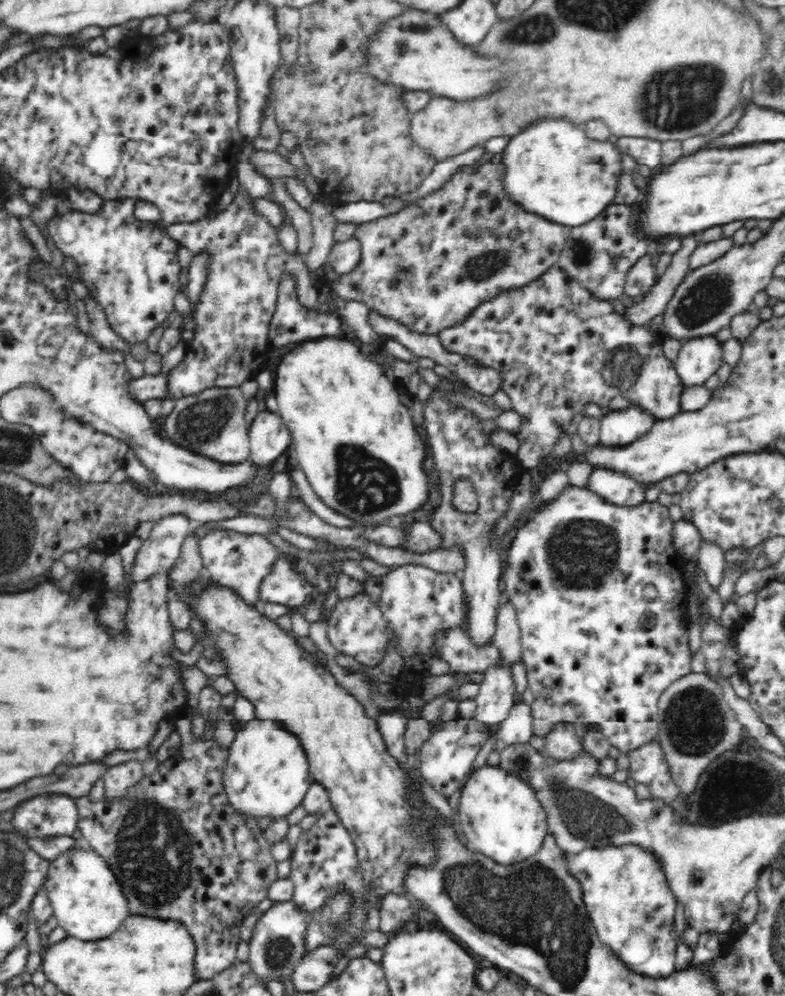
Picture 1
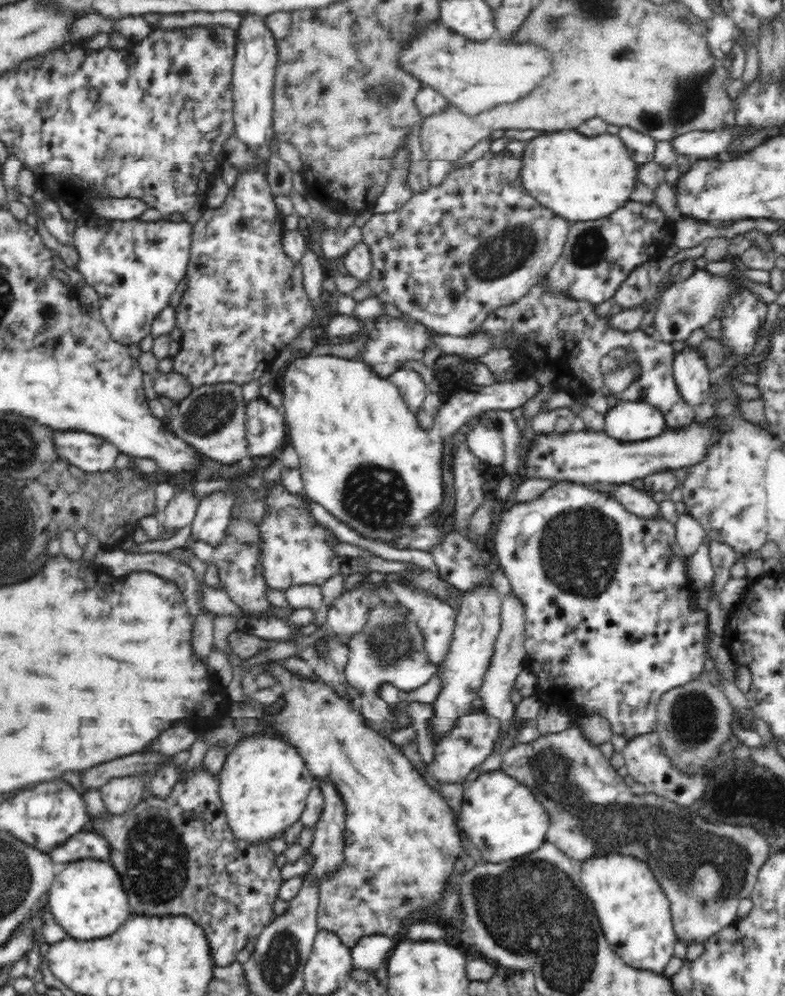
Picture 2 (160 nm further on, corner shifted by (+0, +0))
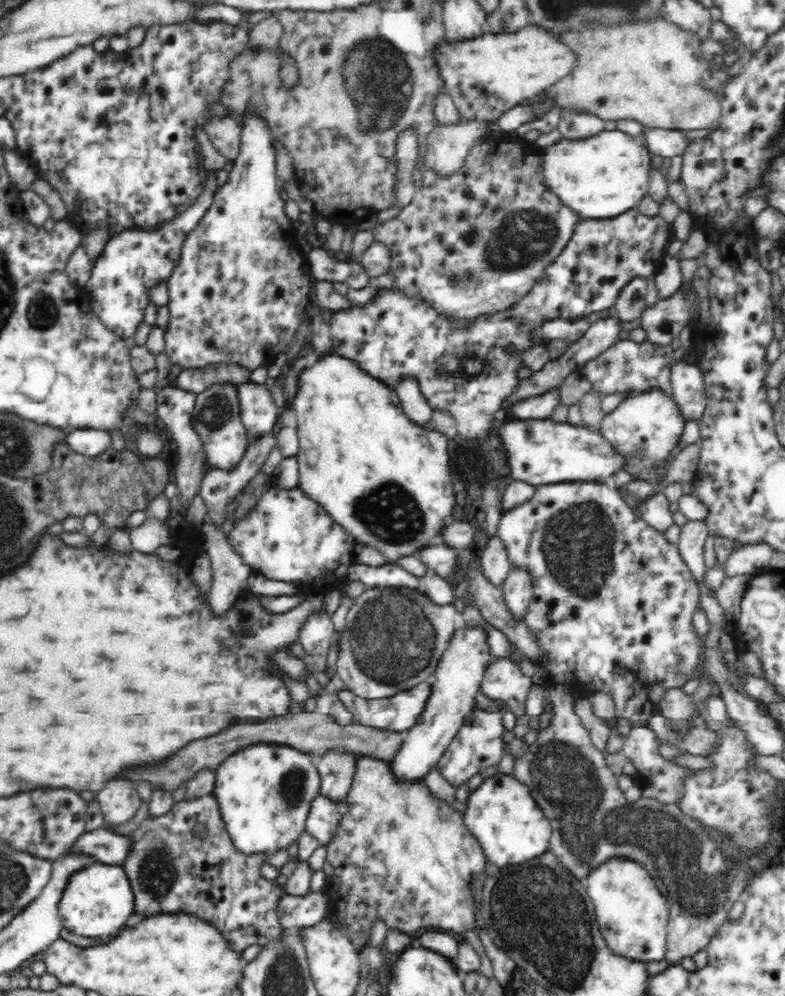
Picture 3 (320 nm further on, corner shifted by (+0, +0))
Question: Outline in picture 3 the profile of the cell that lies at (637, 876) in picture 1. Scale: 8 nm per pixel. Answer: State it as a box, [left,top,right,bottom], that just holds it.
[586,858,668,963]

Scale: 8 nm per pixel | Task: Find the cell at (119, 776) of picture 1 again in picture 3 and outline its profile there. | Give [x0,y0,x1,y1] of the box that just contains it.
[96,780,143,826]

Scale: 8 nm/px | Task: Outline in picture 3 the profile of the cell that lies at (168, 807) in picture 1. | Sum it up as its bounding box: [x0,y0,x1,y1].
[122,793,285,953]

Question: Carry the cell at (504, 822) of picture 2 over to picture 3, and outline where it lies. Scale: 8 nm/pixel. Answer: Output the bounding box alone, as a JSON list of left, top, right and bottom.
[463,773,552,868]

